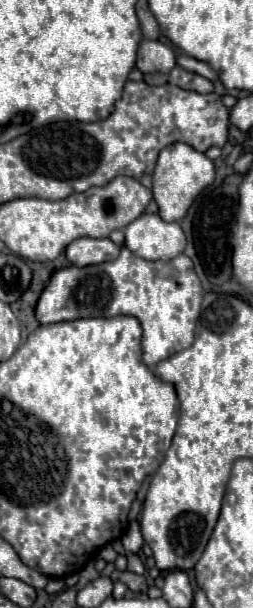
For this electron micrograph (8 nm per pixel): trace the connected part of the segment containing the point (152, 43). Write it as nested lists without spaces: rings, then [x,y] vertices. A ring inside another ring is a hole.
[[[143,40],[137,50],[137,68],[143,74],[171,72],[175,68],[175,54],[159,40]]]

